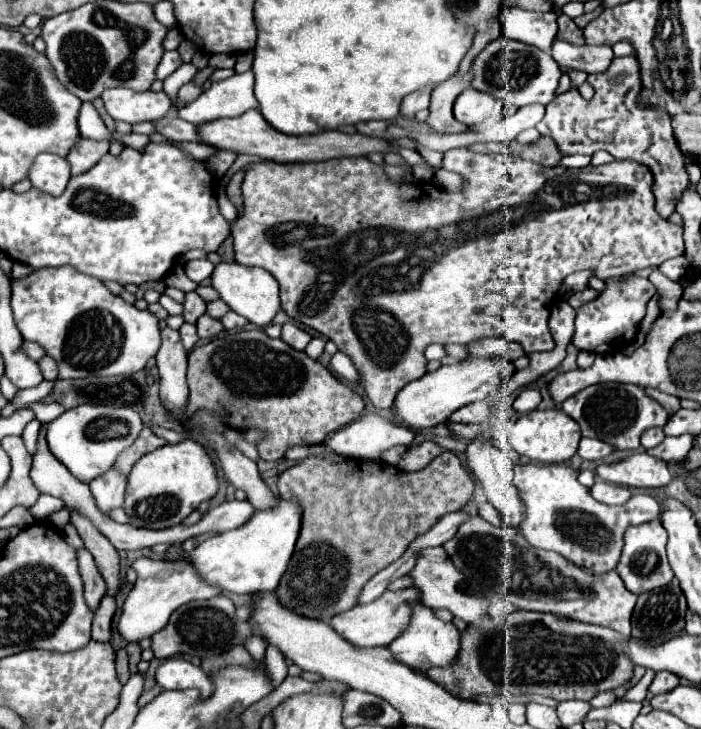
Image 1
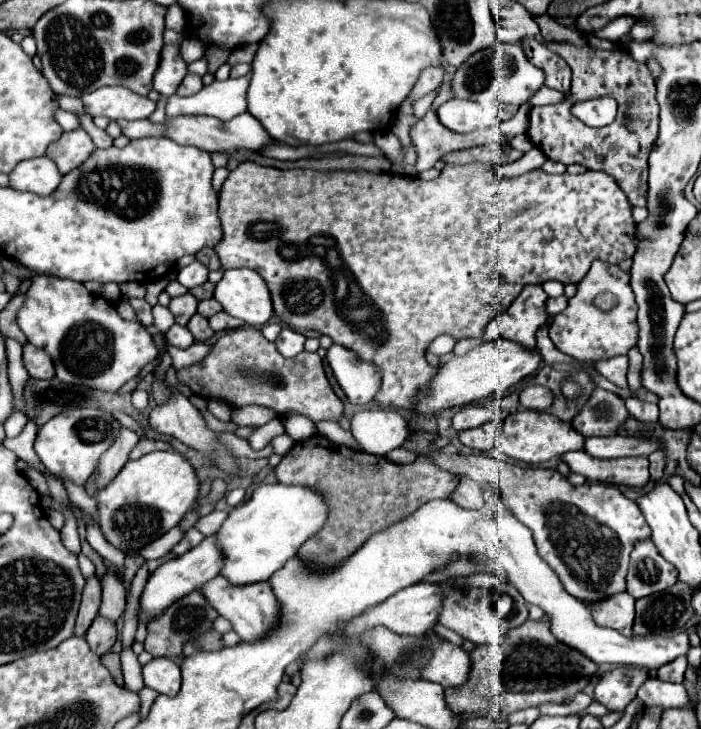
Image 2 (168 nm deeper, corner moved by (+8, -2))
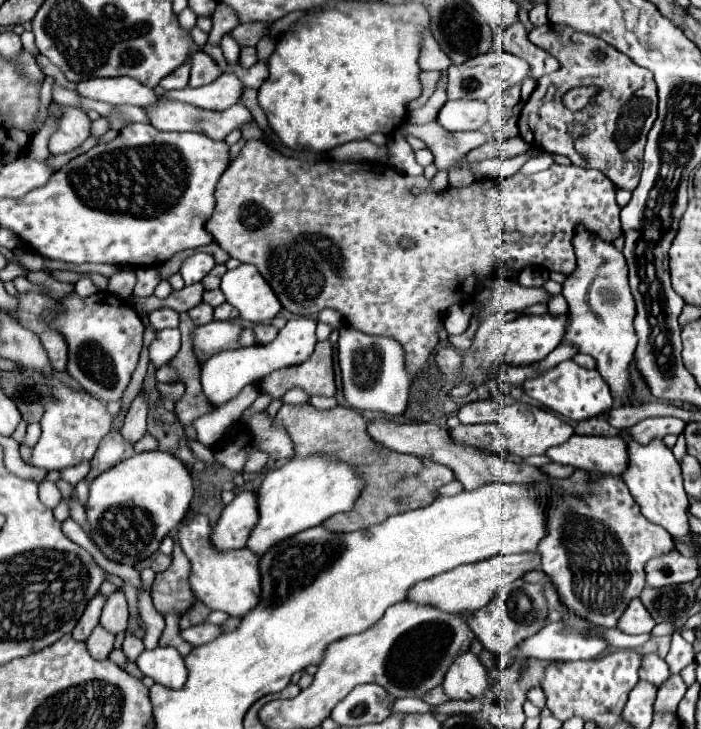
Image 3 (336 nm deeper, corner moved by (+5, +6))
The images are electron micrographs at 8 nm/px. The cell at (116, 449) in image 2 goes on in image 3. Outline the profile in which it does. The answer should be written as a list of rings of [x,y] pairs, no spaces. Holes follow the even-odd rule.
[[[139,394],[127,416],[125,416],[125,424],[121,428],[121,436],[129,442],[129,444],[135,444],[143,438],[143,434],[147,434],[147,428],[145,428],[145,422],[147,422],[147,396]]]

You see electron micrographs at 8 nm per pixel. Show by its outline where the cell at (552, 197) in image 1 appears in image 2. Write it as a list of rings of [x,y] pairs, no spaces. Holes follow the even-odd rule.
[[[240,162],[236,170],[230,172],[226,182],[220,188],[220,222],[222,222],[222,240],[214,246],[220,264],[224,270],[230,268],[252,268],[256,270],[268,284],[272,294],[272,304],[276,316],[292,326],[294,330],[314,330],[318,334],[328,334],[336,344],[352,348],[360,358],[372,360],[382,370],[382,388],[376,396],[376,402],[394,408],[412,408],[418,394],[432,382],[438,368],[430,366],[424,358],[428,344],[448,332],[462,338],[480,338],[488,322],[502,310],[506,310],[514,298],[522,292],[526,284],[538,284],[546,280],[560,280],[562,284],[576,284],[588,272],[594,258],[600,258],[610,264],[618,264],[624,258],[632,258],[636,252],[636,236],[634,236],[634,220],[632,220],[632,206],[616,180],[604,172],[584,172],[578,176],[570,174],[546,174],[542,170],[532,170],[518,178],[500,178],[494,174],[492,166],[488,164],[466,164],[466,166],[452,166],[440,172],[436,180],[424,182],[420,178],[402,178],[398,174],[372,174],[364,170],[348,171],[334,170],[321,172],[313,169],[268,168],[256,162]]]

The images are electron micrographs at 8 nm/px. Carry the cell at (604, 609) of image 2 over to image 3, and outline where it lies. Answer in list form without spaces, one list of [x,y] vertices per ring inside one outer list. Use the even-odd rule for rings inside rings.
[[[639,598],[631,600],[631,604],[627,606],[627,612],[623,612],[623,616],[619,618],[619,624],[617,624],[617,628],[625,634],[651,632],[653,626],[655,626],[655,620],[647,614],[647,610]]]

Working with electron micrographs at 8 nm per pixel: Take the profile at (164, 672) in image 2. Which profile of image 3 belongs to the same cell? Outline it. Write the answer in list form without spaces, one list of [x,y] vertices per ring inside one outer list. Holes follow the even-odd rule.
[[[157,646],[155,650],[145,650],[137,658],[137,666],[145,676],[167,688],[181,688],[187,680],[187,668],[183,664],[183,658],[171,646]]]

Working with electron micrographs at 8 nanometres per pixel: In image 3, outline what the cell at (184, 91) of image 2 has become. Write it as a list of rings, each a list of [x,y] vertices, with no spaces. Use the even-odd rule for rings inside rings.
[[[197,52],[193,56],[193,68],[191,68],[191,78],[189,78],[189,86],[205,86],[211,80],[215,80],[221,74],[221,70],[217,68],[217,64],[205,54],[205,52]]]

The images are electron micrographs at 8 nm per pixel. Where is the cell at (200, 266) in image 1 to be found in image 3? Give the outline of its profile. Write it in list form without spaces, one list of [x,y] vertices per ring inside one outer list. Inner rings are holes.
[[[197,252],[193,256],[189,256],[183,266],[181,266],[181,276],[185,280],[185,284],[195,284],[195,282],[201,282],[203,276],[207,276],[215,266],[215,260],[213,256],[209,254],[203,254],[203,252]]]

